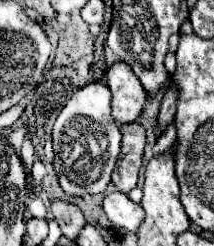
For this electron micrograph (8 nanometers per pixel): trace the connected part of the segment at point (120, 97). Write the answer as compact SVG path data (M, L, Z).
M117 61L115 65L109 67L105 79L113 93L111 109L113 109L115 123L125 125L125 123L137 121L145 107L147 93L141 87L141 81L133 73L133 69L129 65Z

